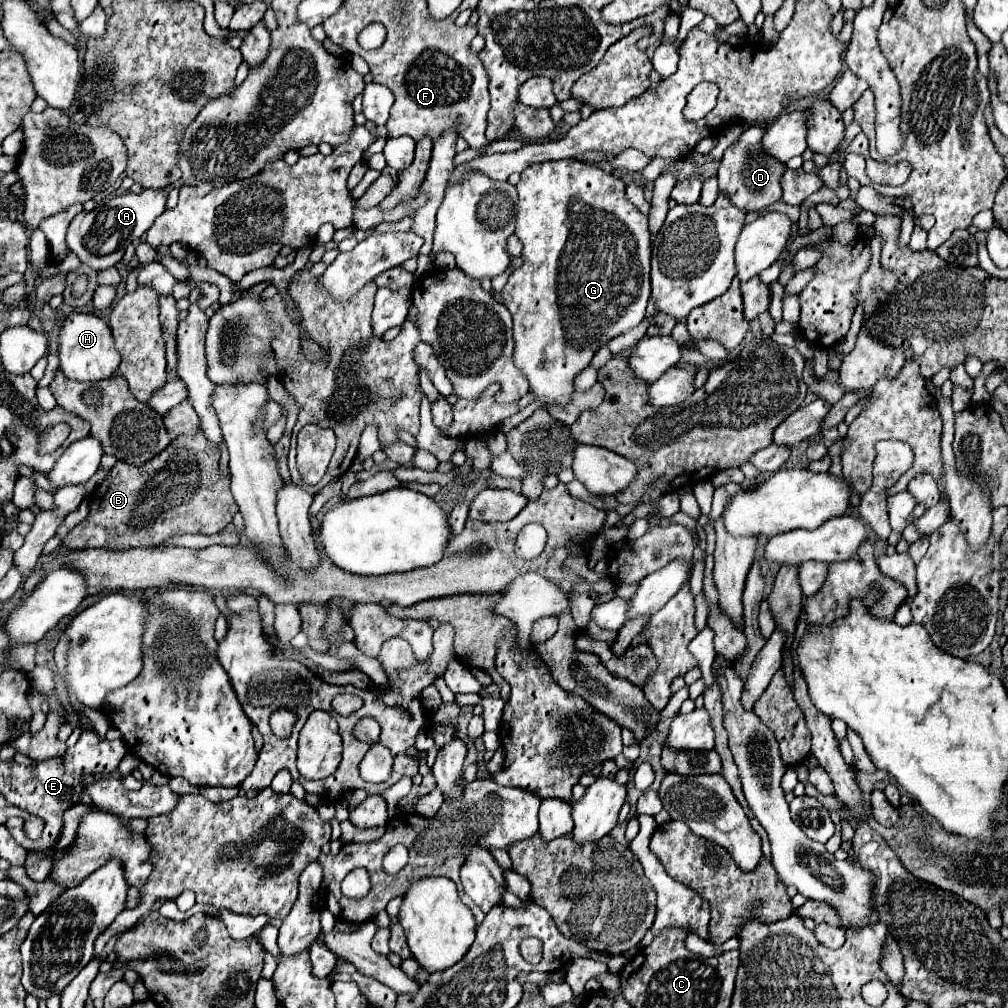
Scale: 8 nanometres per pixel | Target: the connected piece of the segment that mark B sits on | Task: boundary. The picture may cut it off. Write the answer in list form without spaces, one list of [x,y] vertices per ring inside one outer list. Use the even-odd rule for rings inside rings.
[[[201,430],[193,436],[179,436],[159,456],[145,462],[143,466],[117,462],[109,470],[101,486],[97,486],[97,490],[93,490],[87,500],[91,502],[87,518],[63,538],[63,546],[69,550],[153,548],[181,534],[219,534],[227,524],[231,524],[231,518],[239,510],[229,490],[229,480],[221,480],[219,452],[207,442]]]

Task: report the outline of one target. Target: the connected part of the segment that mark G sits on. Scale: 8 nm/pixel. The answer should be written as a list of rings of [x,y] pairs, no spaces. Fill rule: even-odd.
[[[551,160],[551,162],[541,162],[541,164],[533,164],[529,168],[523,170],[521,180],[517,184],[517,192],[519,192],[519,202],[517,202],[517,226],[515,226],[515,236],[521,240],[523,244],[523,266],[517,268],[511,276],[509,282],[503,286],[501,296],[503,296],[503,304],[507,306],[507,310],[513,316],[513,340],[515,340],[515,350],[513,350],[513,362],[517,364],[517,368],[523,372],[523,376],[529,382],[529,392],[535,394],[533,400],[541,402],[541,408],[547,408],[551,404],[557,406],[567,406],[573,392],[575,392],[575,376],[585,370],[595,352],[609,344],[609,340],[613,340],[615,336],[635,328],[643,318],[645,318],[645,308],[651,296],[651,284],[649,284],[649,258],[651,258],[651,234],[649,234],[649,224],[647,224],[647,216],[641,214],[627,198],[625,198],[625,182],[605,170],[601,170],[597,164],[587,164],[581,160]]]

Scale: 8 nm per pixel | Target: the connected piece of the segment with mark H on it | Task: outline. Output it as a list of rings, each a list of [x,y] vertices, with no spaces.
[[[71,312],[61,326],[59,334],[59,360],[61,360],[61,372],[69,380],[103,380],[111,378],[115,370],[119,368],[121,354],[115,348],[111,328],[107,322],[95,314],[89,312]]]

